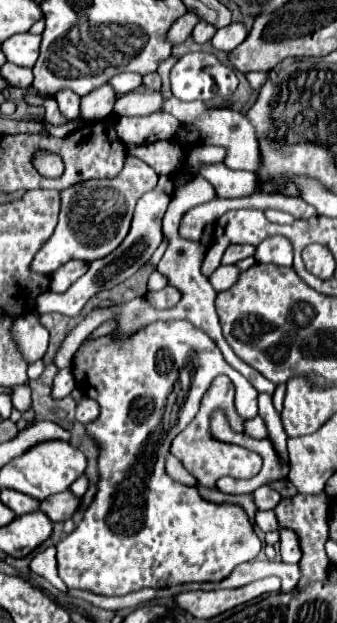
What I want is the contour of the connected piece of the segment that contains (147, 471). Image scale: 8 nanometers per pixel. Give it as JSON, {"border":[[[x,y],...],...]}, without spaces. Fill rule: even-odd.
{"border":[[[158,321],[158,323],[152,323],[148,325],[146,329],[140,329],[136,335],[128,337],[128,339],[122,339],[122,341],[110,341],[106,337],[98,337],[94,341],[88,341],[88,343],[82,343],[82,347],[76,351],[74,355],[74,377],[76,377],[76,385],[82,387],[82,393],[92,397],[94,401],[98,401],[100,405],[100,415],[92,421],[92,423],[86,423],[84,429],[86,429],[86,435],[98,445],[98,491],[94,495],[94,501],[90,503],[90,507],[84,511],[84,517],[80,521],[80,525],[76,527],[76,531],[72,531],[68,537],[64,537],[56,549],[58,549],[58,575],[60,579],[70,587],[70,589],[84,589],[84,591],[92,591],[92,593],[98,593],[98,595],[126,595],[126,593],[132,593],[132,591],[138,591],[142,587],[168,587],[168,585],[178,585],[178,583],[192,583],[192,581],[222,581],[236,565],[244,563],[244,561],[252,561],[262,543],[260,539],[256,537],[254,529],[252,529],[252,523],[248,519],[248,513],[236,505],[236,503],[214,503],[214,501],[208,501],[200,495],[198,487],[188,487],[188,485],[182,485],[178,481],[174,481],[168,473],[166,473],[166,457],[170,453],[170,443],[172,439],[192,421],[192,417],[198,413],[198,405],[200,405],[200,399],[202,395],[206,393],[206,389],[210,387],[212,379],[218,377],[218,375],[226,375],[230,377],[234,389],[236,389],[236,405],[238,405],[238,413],[242,417],[256,417],[256,389],[236,371],[232,369],[220,349],[212,343],[212,339],[208,339],[206,333],[202,333],[200,329],[196,329],[192,323],[188,321]]]}

